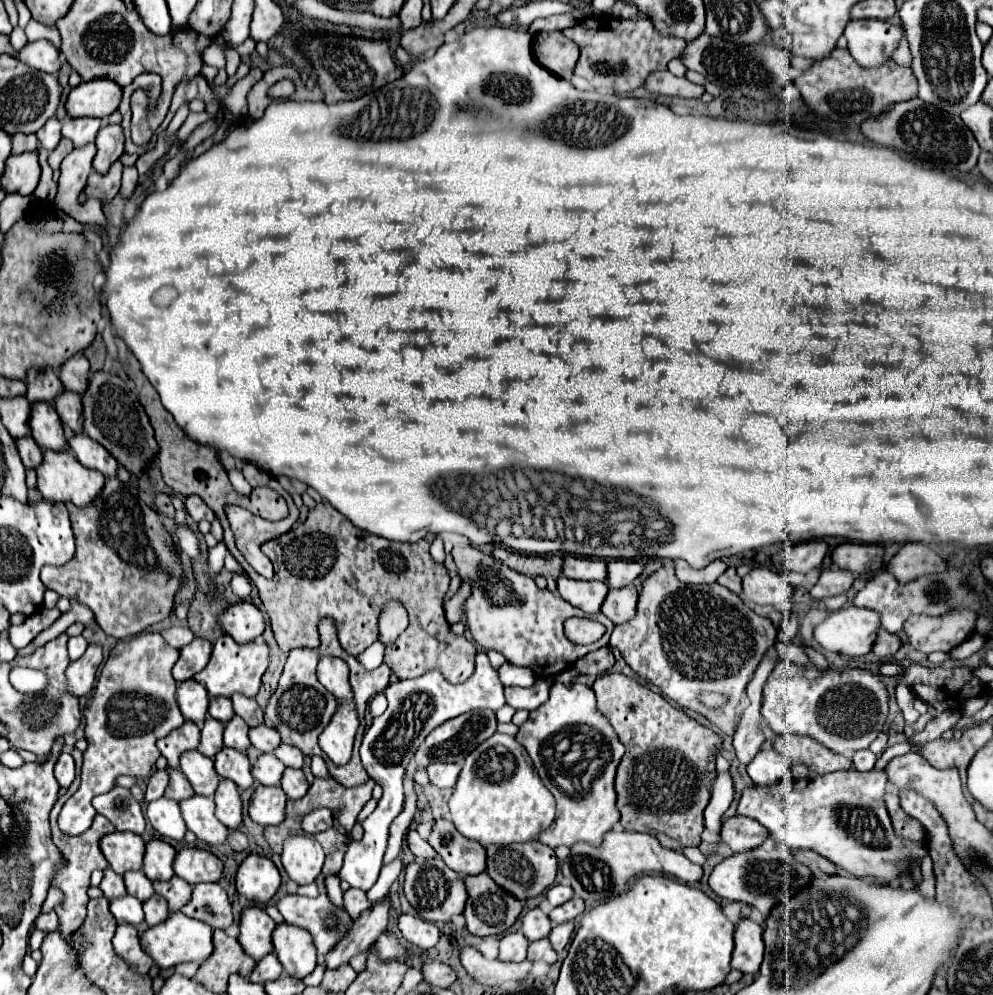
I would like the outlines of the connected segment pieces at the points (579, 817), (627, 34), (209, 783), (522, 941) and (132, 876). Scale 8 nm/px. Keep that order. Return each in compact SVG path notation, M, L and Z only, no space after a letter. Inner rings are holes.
M553 683L547 703L531 711L529 719L519 727L517 741L527 749L543 785L557 801L555 821L539 835L539 841L553 849L561 845L573 847L579 841L601 845L603 835L619 823L613 781L625 745L597 711L591 687L583 683Z
M593 15L581 19L569 29L563 29L563 33L575 41L581 51L575 75L585 77L595 89L613 87L615 93L627 93L641 87L649 73L665 71L667 63L675 57L681 57L687 47L685 39L657 35L653 23L647 17L621 21L611 15Z
M195 749L187 751L185 755L181 755L181 771L189 779L189 783L197 795L213 797L213 793L221 781L221 777L215 773L213 759L201 755Z
M521 931L505 933L499 947L499 959L521 963L527 957L527 947L529 947L529 941L525 939L525 935L521 935Z
M127 871L123 877L125 877L127 893L137 897L139 901L147 901L155 893L151 881L145 877L143 871Z

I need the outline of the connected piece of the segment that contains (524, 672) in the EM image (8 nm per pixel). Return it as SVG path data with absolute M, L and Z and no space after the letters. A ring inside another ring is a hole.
M505 663L501 665L499 669L499 675L501 675L501 683L505 687L531 687L535 683L535 677L533 677L533 671L525 669L525 667L517 667L517 665L511 665L511 663Z

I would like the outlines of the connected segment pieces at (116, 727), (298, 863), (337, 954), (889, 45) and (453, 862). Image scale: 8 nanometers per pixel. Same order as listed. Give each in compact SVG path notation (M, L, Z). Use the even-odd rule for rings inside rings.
M141 633L129 641L119 641L105 661L93 697L85 707L85 739L89 743L81 767L81 787L63 805L59 815L59 829L67 835L79 835L89 829L96 810L92 799L99 793L107 793L115 785L115 777L133 775L137 779L149 779L155 761L161 757L157 739L167 737L173 729L185 723L175 697L177 681L171 675L179 649L169 647L159 633ZM125 703L133 703L125 709Z
M293 835L285 841L281 861L291 881L297 885L313 883L323 867L323 851L321 845L311 837Z
M385 901L363 911L359 921L355 921L353 931L349 931L349 935L333 951L329 951L329 955L325 955L327 969L339 969L341 965L347 965L353 955L365 953L375 943L377 935L385 931L389 907L391 905Z
M879 19L849 21L843 33L849 41L849 51L861 67L879 67L887 63L899 41L905 37L901 23L889 23Z
M439 819L427 841L445 865L461 877L479 875L485 871L485 849L477 841L463 837L449 819Z

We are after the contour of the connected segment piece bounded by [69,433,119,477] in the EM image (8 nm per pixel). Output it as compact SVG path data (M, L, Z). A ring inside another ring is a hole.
M73 435L69 439L69 447L75 453L77 461L81 465L85 465L87 469L99 471L105 477L115 477L117 475L117 467L119 463L109 455L109 451L105 451L105 447L101 447L97 441L81 435Z

